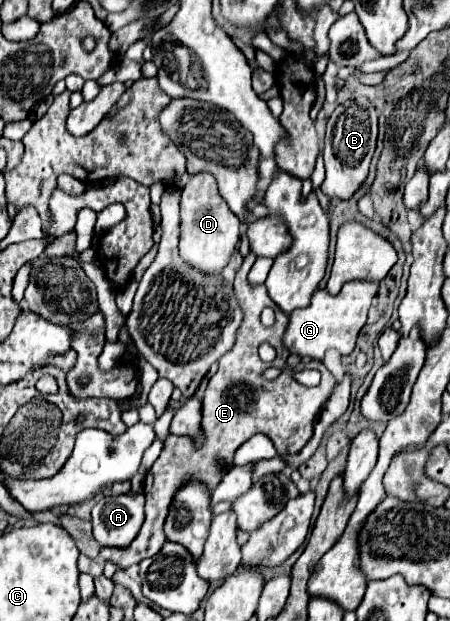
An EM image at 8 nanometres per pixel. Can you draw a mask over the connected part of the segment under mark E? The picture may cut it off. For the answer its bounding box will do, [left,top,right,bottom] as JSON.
[99,254,335,568]

